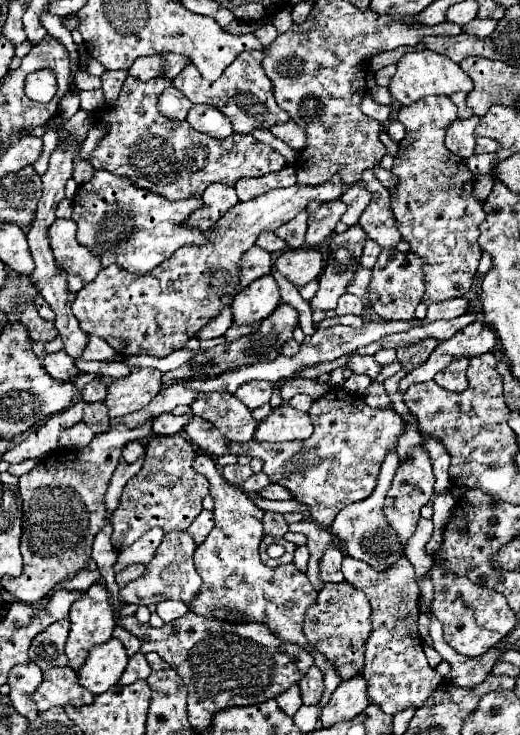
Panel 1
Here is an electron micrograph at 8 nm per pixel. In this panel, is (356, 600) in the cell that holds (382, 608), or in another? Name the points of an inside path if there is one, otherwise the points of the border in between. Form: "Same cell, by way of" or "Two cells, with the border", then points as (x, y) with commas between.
Two cells, with the border (345, 581), (352, 584), (357, 590), (364, 592), (372, 606), (373, 631), (372, 636), (369, 636), (368, 643), (366, 643), (365, 667), (362, 675)

